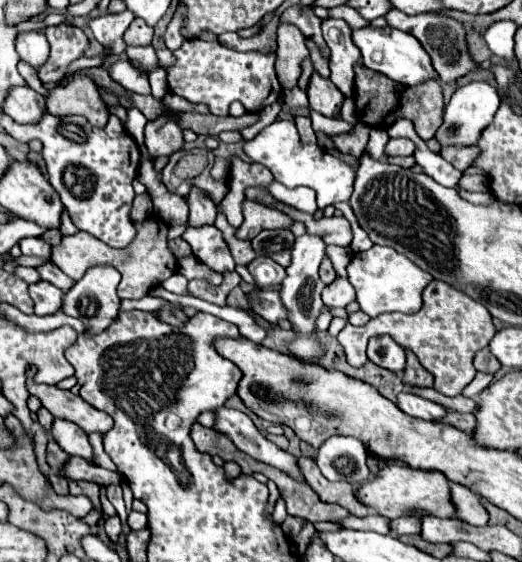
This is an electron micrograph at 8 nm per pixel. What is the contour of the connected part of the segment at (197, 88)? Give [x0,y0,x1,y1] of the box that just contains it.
[167,39,281,117]

